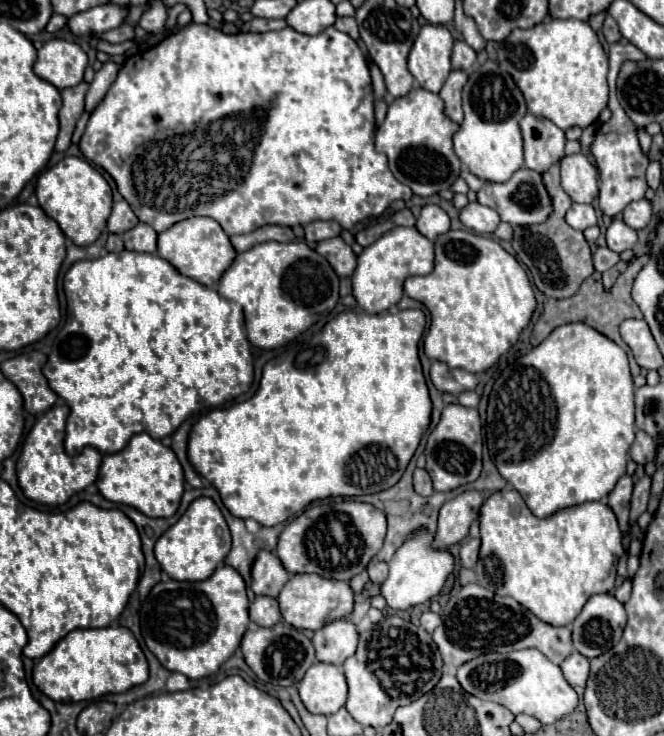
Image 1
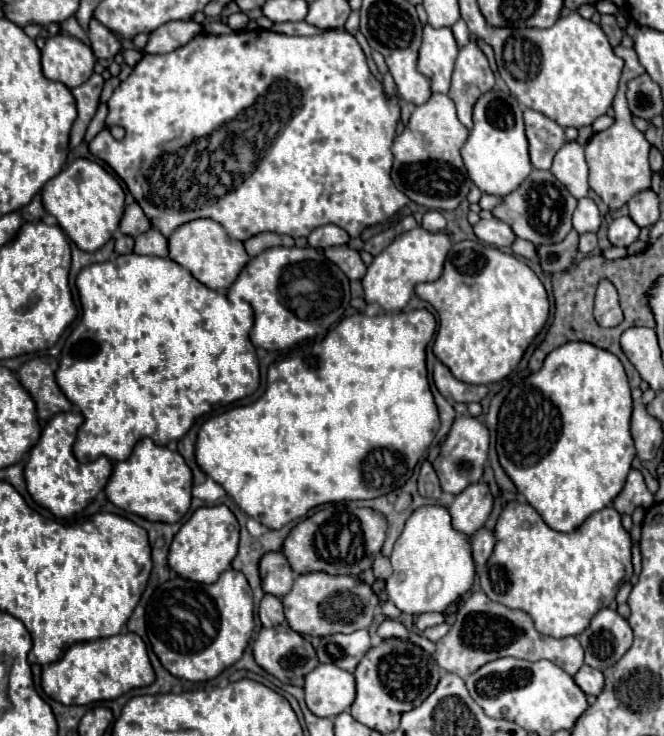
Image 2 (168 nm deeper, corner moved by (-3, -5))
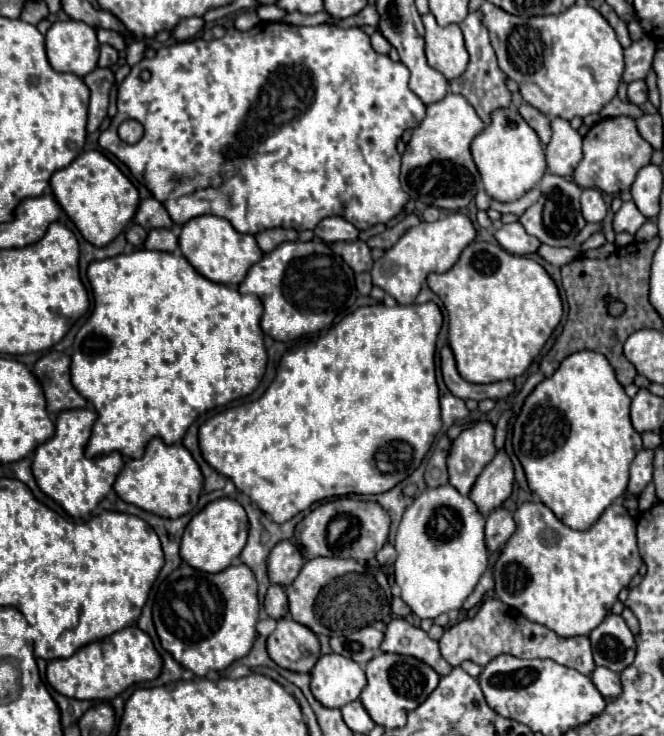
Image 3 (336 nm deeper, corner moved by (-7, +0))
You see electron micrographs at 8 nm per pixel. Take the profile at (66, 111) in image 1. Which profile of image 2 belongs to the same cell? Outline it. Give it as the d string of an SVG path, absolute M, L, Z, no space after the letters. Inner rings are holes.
M92 74L92 78L88 78L88 82L72 88L72 96L76 100L78 116L72 124L70 148L76 148L84 140L84 132L88 128L88 122L92 120L92 116L98 108L98 98L100 98L100 92L102 92L102 84L104 84L104 78L100 74Z

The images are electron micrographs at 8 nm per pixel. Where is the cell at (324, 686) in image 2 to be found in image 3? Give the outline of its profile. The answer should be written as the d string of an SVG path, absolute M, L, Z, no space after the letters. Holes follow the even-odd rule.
M328 653L318 659L312 669L312 695L324 707L344 707L360 697L366 685L364 669L338 653Z

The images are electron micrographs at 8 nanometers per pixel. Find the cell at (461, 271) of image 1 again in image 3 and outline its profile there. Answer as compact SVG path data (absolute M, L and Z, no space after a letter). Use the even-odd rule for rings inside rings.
M470 243L452 269L428 275L428 287L444 301L448 311L448 339L456 357L458 373L472 383L496 383L520 377L538 357L564 313L558 287L546 269L534 259L504 251L496 243Z

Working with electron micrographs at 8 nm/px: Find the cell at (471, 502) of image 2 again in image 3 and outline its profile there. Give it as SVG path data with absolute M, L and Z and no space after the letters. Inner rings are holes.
M500 449L496 457L484 467L476 485L472 487L470 499L478 505L480 513L488 515L492 509L500 507L512 493L514 465L510 457Z

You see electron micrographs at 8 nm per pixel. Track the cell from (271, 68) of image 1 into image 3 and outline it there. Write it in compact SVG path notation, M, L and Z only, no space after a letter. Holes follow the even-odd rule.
M258 23L250 31L228 29L222 39L206 41L192 39L182 41L172 47L162 47L156 57L142 59L132 67L130 75L122 81L118 89L118 113L112 119L112 125L100 135L100 147L114 153L132 175L144 183L152 195L168 209L176 227L182 227L186 221L198 215L218 215L232 221L234 229L240 233L260 233L272 227L284 229L314 229L324 217L342 215L352 221L358 229L368 229L376 223L386 223L396 217L404 205L408 203L408 195L404 199L404 191L400 187L400 153L396 149L402 133L406 129L416 129L426 117L426 105L414 95L408 87L410 71L404 63L392 61L388 55L380 55L372 49L370 37L358 27L336 27L336 25L316 25L316 27L296 27L288 23ZM150 71L152 79L142 81L140 73ZM126 119L136 119L144 125L144 137L136 145L126 145L118 139L118 125Z

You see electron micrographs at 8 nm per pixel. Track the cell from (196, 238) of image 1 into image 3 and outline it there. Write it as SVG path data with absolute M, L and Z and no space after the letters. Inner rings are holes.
M200 215L190 219L188 223L182 225L180 229L180 251L184 257L188 257L190 265L194 265L194 269L208 277L214 283L222 283L222 285L232 285L238 287L242 283L242 279L246 277L248 269L260 261L260 257L264 255L254 239L254 235L244 235L238 233L228 219L216 217L216 215Z

